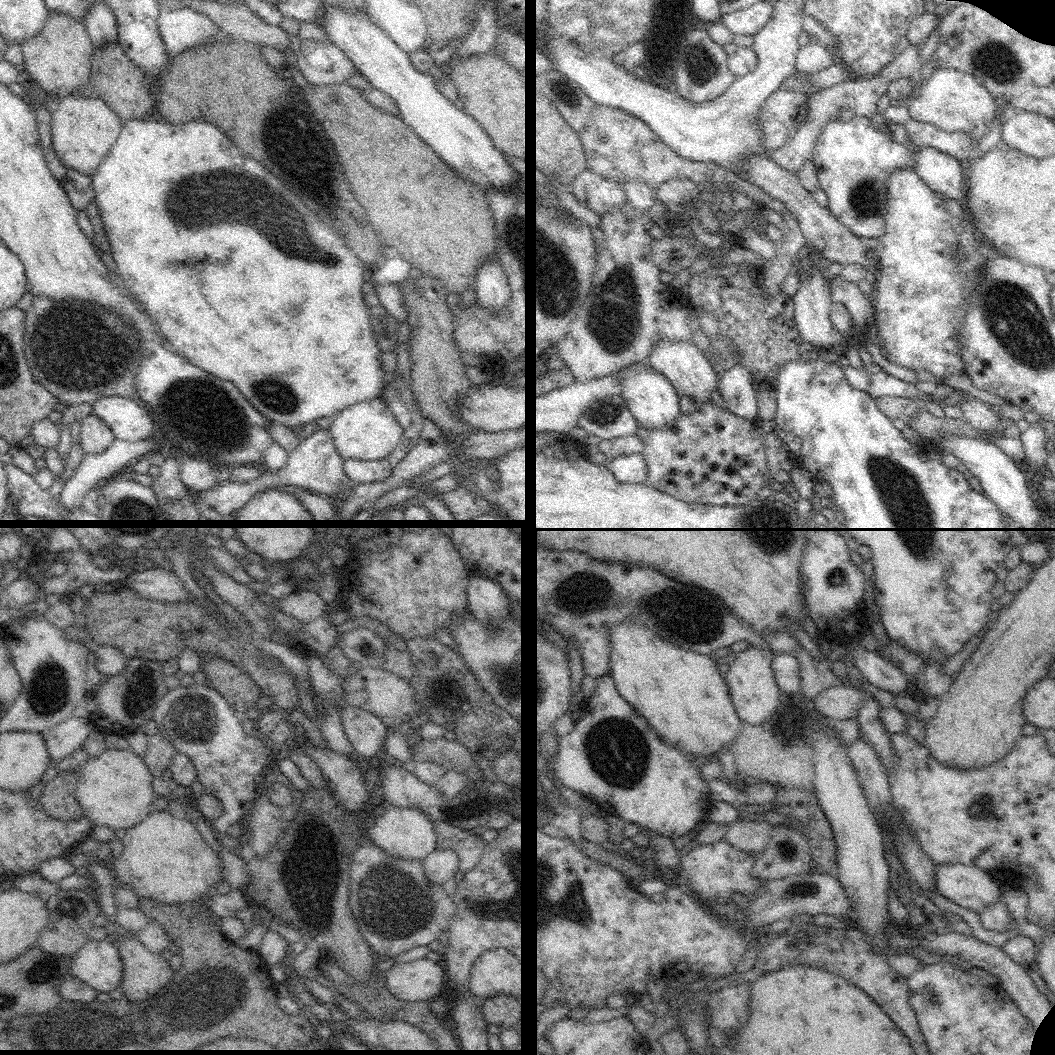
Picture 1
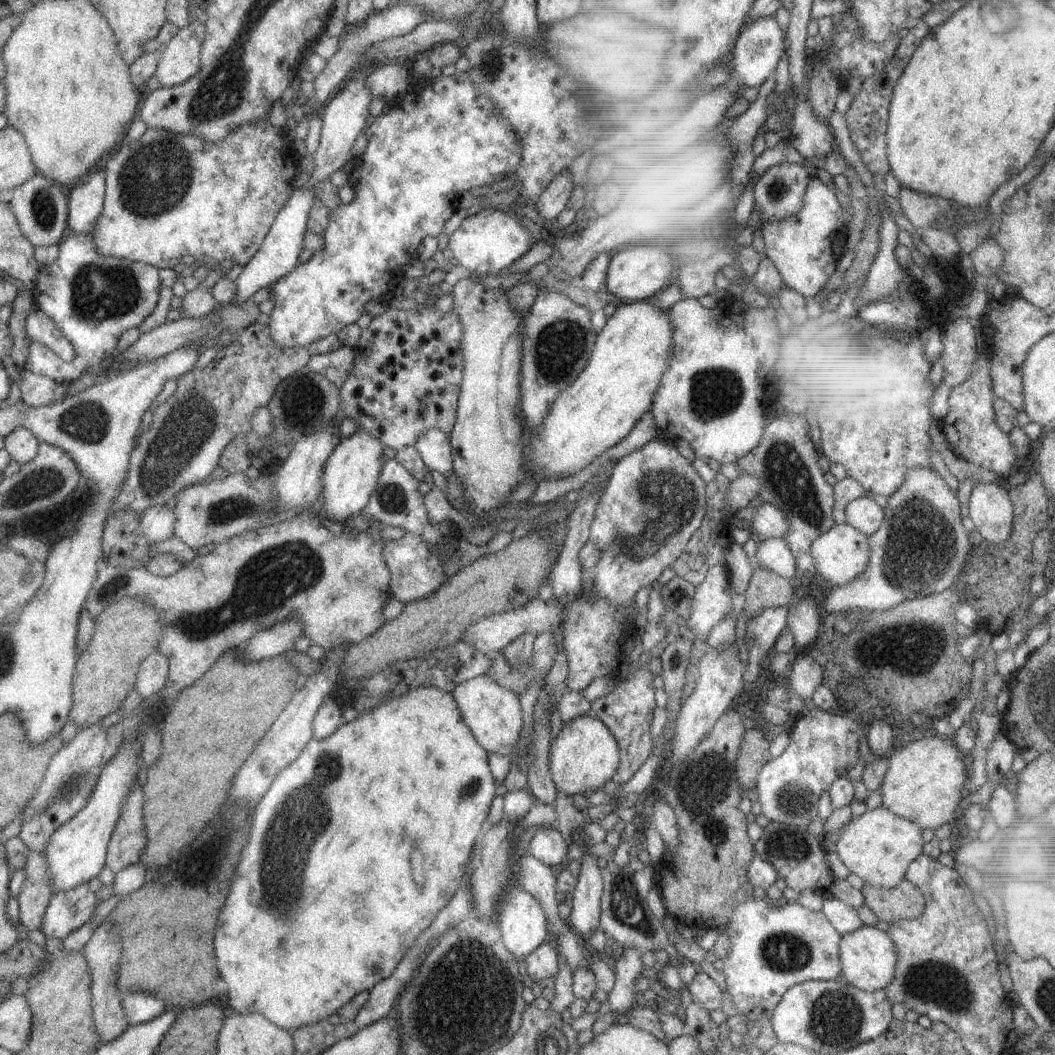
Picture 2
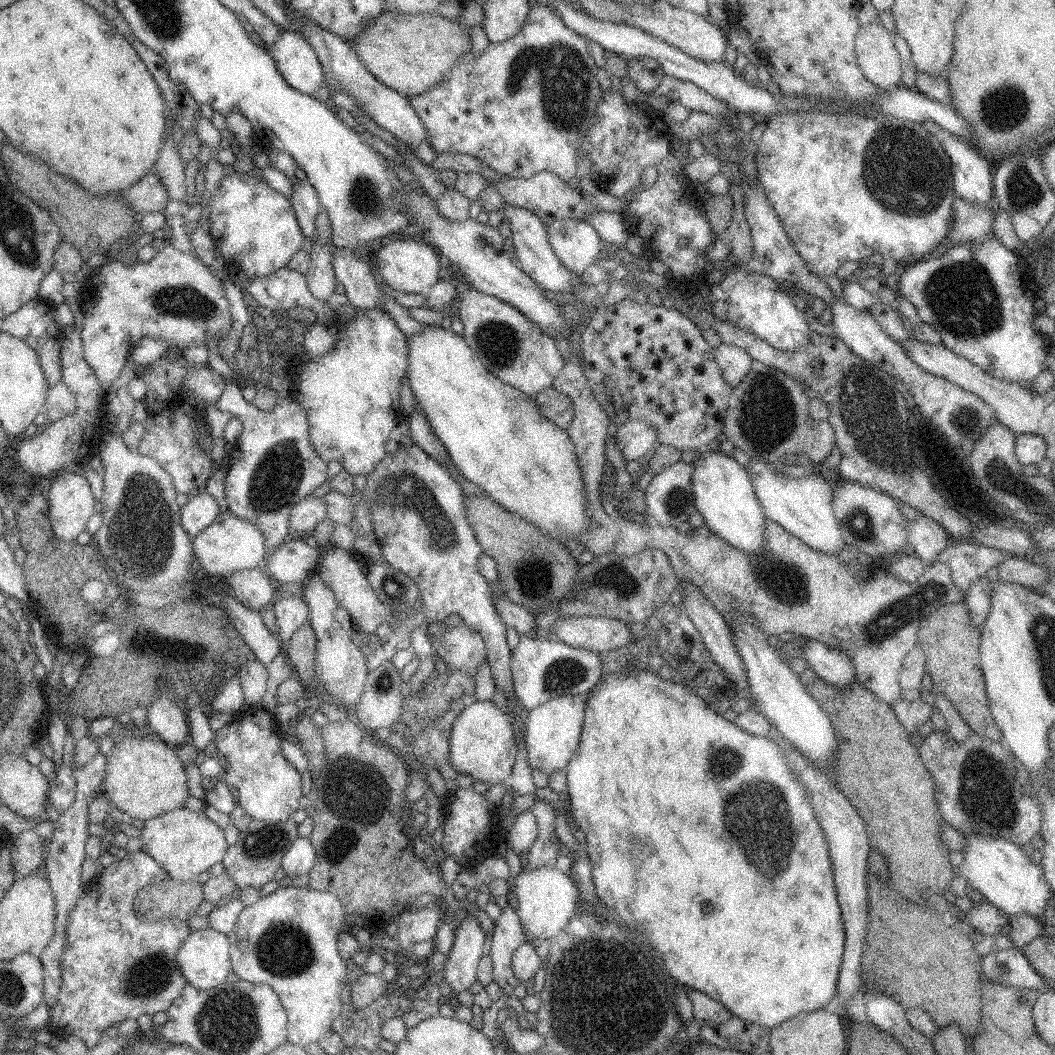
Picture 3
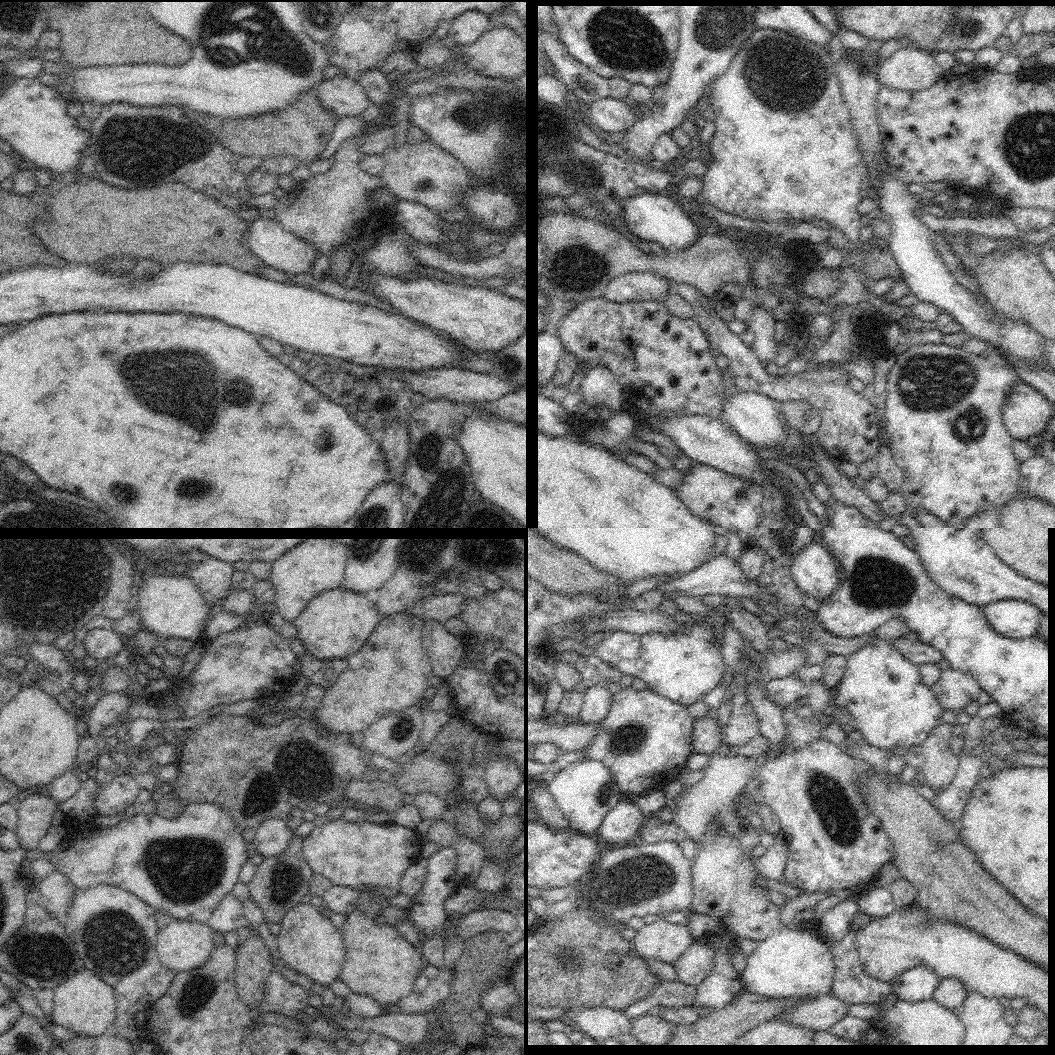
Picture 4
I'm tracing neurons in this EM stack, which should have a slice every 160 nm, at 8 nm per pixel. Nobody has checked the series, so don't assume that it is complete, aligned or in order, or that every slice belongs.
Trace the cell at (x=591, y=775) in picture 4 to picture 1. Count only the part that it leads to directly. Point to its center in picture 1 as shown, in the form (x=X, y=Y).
(x=401, y=832)

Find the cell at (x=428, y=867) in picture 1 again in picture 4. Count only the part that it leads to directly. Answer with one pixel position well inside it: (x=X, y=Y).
(x=623, y=821)

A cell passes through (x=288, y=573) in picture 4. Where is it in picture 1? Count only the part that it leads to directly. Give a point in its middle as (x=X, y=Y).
(x=370, y=430)

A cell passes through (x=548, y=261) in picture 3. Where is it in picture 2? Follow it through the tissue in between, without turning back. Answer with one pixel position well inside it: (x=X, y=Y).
(x=554, y=199)

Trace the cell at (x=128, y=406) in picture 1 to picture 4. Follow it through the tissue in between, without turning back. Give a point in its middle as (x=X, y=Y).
(x=174, y=607)

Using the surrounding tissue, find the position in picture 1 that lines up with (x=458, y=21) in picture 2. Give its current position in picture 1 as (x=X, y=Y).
(x=1044, y=591)

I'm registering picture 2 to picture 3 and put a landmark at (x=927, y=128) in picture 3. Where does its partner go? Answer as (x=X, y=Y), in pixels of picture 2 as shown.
(x=127, y=128)

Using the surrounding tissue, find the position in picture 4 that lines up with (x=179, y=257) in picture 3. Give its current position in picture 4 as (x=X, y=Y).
(x=871, y=782)

